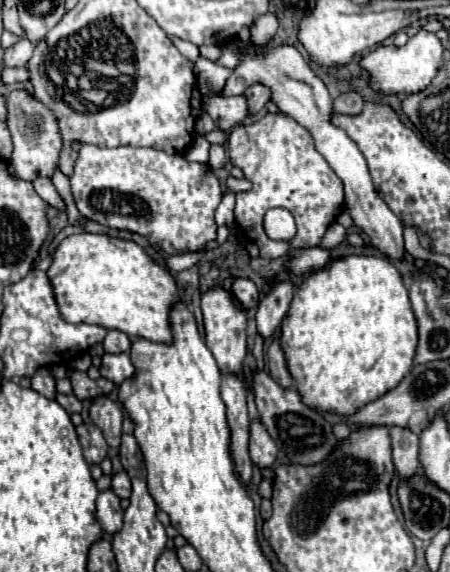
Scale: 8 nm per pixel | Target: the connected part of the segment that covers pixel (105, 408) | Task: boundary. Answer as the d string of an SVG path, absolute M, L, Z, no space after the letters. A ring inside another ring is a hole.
M108 396L94 398L90 408L90 420L102 430L104 440L110 448L118 448L122 436L122 423L124 414L119 402L111 400Z

